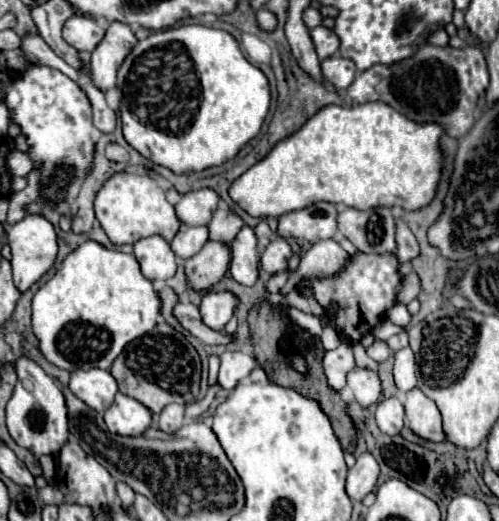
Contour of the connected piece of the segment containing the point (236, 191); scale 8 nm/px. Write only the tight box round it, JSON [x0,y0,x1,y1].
[229,101,443,217]

